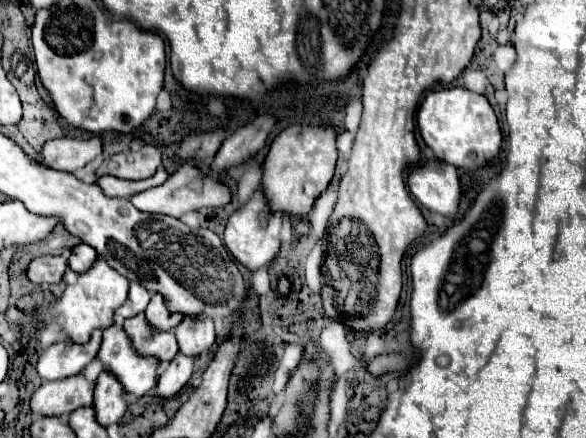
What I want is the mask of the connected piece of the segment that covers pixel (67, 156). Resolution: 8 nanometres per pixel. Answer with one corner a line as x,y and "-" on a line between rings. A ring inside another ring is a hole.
93,136
89,140
81,138
57,138
49,140
43,146
43,164
53,170
75,172
87,166
91,160
101,156
103,140
101,136

